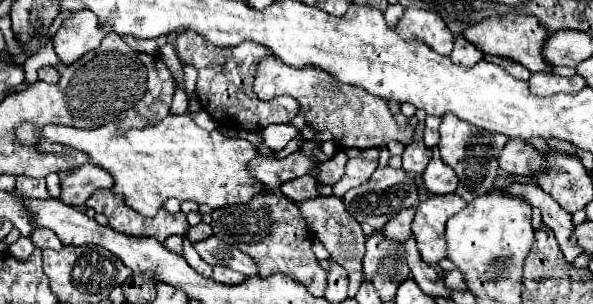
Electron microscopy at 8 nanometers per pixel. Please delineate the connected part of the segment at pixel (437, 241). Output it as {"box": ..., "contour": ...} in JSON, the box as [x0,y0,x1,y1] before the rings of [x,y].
{"box":[413,194,467,264],"contour":[[[457,194],[433,196],[417,206],[413,220],[413,238],[417,240],[423,262],[437,264],[445,254],[445,222],[467,204]]]}

